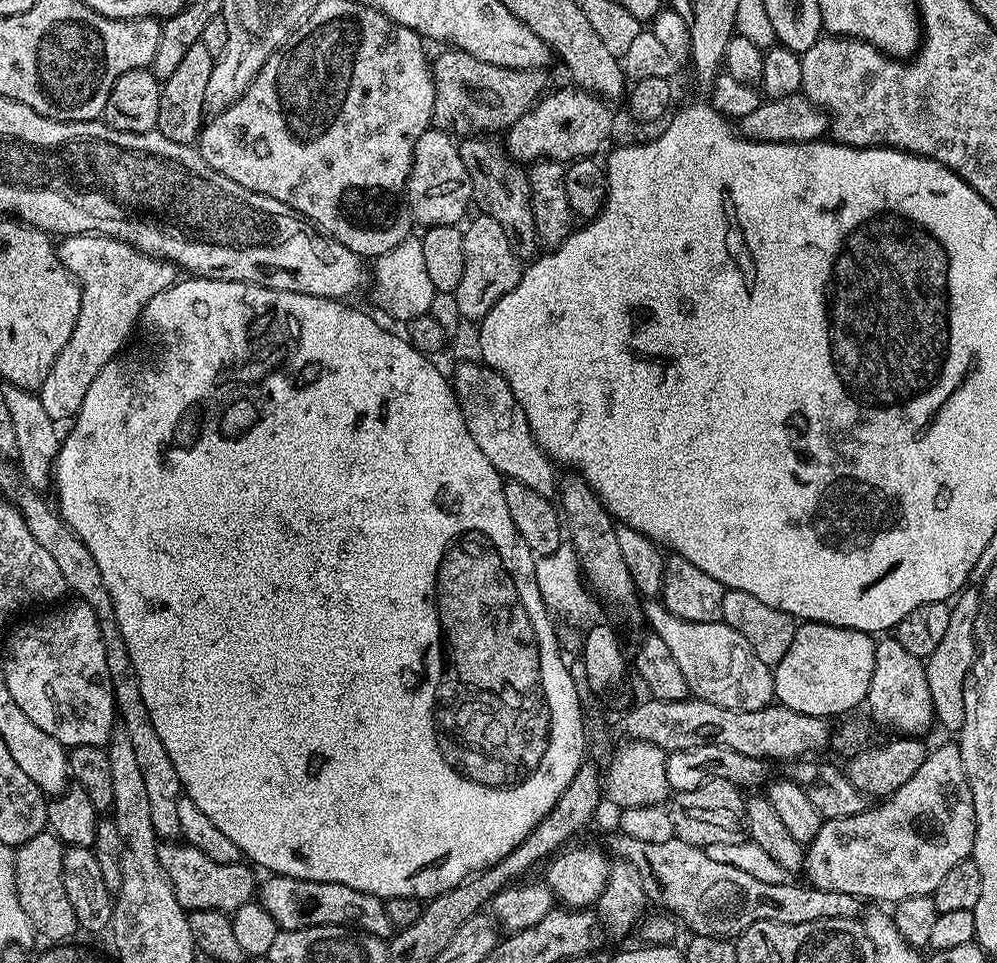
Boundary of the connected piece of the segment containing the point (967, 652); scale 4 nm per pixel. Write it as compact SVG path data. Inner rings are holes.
M961 595L951 605L950 626L946 630L946 638L938 642L934 654L926 658L926 682L930 682L930 698L932 699L932 714L937 725L941 724L952 734L959 733L962 718L966 718L966 705L962 702L964 683L972 663L976 661L976 638L974 635L974 600Z

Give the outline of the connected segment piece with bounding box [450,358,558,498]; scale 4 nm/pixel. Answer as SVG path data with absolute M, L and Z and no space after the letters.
M473 358L462 361L450 372L450 383L456 394L456 401L464 411L464 421L470 430L470 438L474 438L482 454L490 458L490 466L494 466L501 477L522 482L522 486L530 486L530 490L538 490L538 494L543 496L555 497L558 492L557 469L536 443L530 430L530 422L526 422L526 414L518 410L507 380L479 359Z

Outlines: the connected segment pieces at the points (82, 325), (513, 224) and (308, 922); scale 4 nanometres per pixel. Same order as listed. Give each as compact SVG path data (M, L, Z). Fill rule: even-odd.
M99 234L65 236L59 241L58 251L66 270L75 276L76 283L80 285L80 313L74 326L74 334L70 334L70 342L66 342L66 346L62 346L62 354L54 358L54 366L50 366L50 374L46 374L46 382L42 382L38 395L42 410L46 410L52 420L71 422L76 419L78 410L82 410L86 390L90 390L90 382L98 378L98 370L102 370L102 366L106 366L106 362L110 362L115 356L121 355L122 349L129 343L128 335L131 332L133 335L134 329L139 325L146 302L150 302L154 294L176 283L178 269L175 264L169 264L166 260L148 256L127 240Z
M468 134L459 141L458 147L462 154L462 162L466 162L466 170L472 179L472 198L477 208L483 215L494 218L498 226L506 233L506 238L510 241L510 250L522 262L531 262L538 255L538 245L536 242L536 231L534 230L534 210L530 206L530 182L527 171L519 163L516 163L508 155L505 145L500 144L488 134Z
M289 876L267 877L269 880L259 885L258 903L270 910L270 918L281 930L302 930L314 926L342 926L354 928L362 932L369 932L387 941L393 935L394 927L390 917L384 909L385 901L376 896L366 894L362 890L350 890L350 886L342 886L334 882L314 882L313 880L299 880Z

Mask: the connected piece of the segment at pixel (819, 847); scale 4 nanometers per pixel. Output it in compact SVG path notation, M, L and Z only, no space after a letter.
M959 743L933 747L926 762L918 766L914 778L910 778L906 786L898 786L896 792L877 804L880 804L877 808L865 807L863 812L850 818L821 823L818 834L807 845L802 869L803 875L808 875L807 883L811 887L842 890L842 894L854 894L864 902L895 902L915 896L931 896L953 866L971 857L976 819Z

